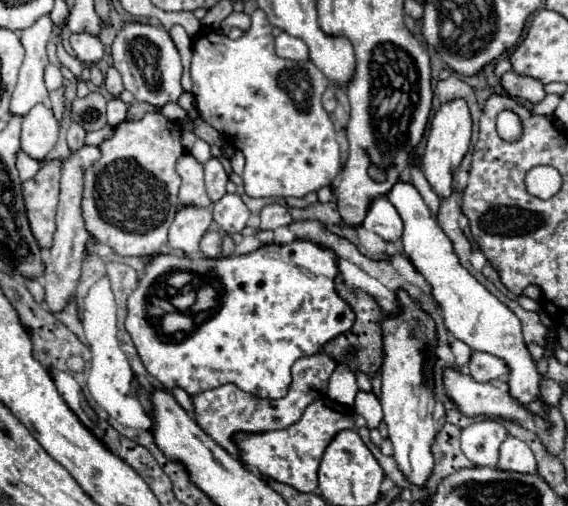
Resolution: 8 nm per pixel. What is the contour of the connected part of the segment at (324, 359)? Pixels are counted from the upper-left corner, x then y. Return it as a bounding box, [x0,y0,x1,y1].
[192,352,336,458]

